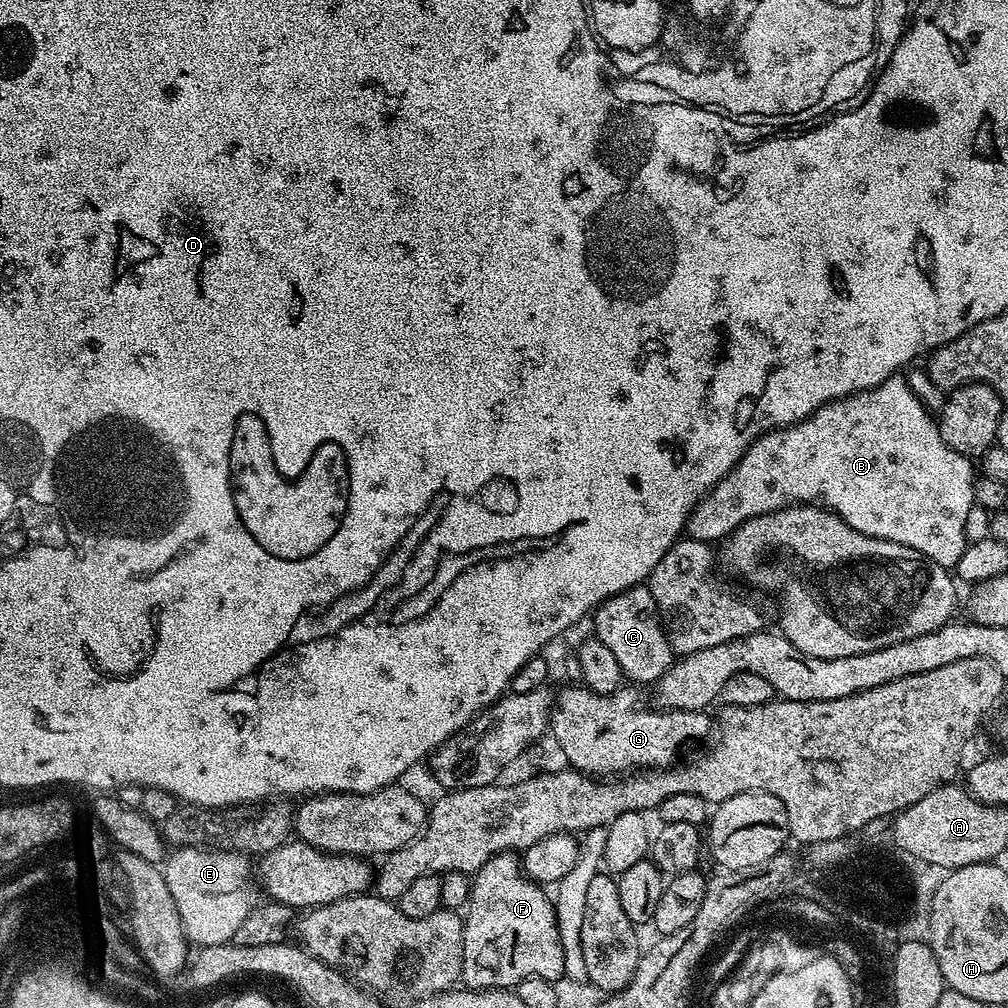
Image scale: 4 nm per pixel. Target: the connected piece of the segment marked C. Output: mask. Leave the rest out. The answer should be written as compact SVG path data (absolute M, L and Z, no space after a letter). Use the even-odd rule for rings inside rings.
M647 586L627 588L608 597L594 609L595 616L595 639L601 640L610 649L610 654L614 654L625 681L636 686L651 685L673 665L674 653L664 637L660 616L656 613L656 603Z

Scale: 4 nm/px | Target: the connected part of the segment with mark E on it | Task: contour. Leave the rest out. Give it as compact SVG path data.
M187 845L174 851L165 859L162 868L165 877L175 882L173 895L187 929L194 932L198 944L203 947L231 943L236 930L247 922L255 909L251 857L214 846Z

